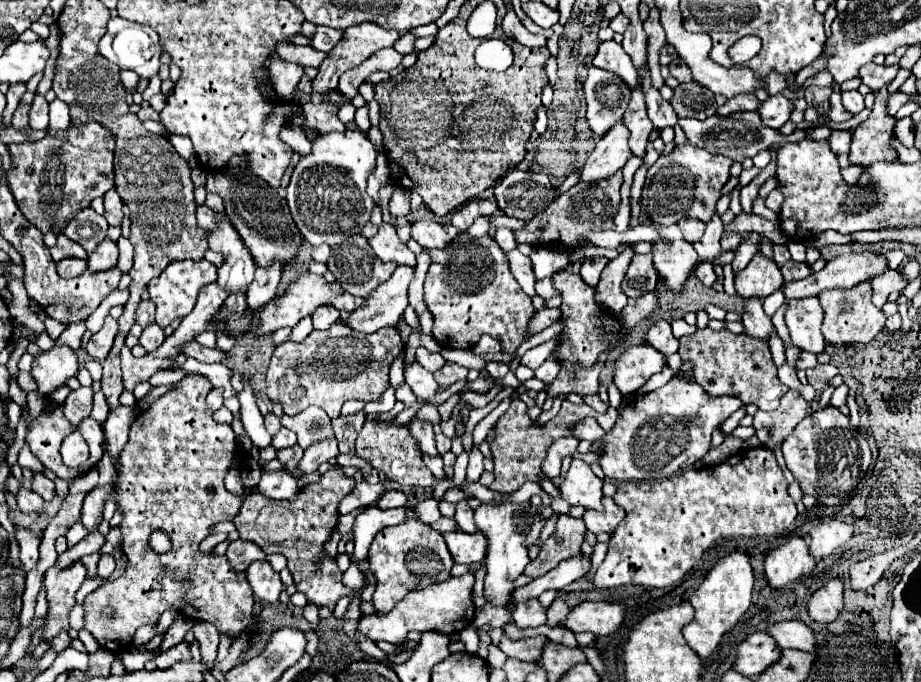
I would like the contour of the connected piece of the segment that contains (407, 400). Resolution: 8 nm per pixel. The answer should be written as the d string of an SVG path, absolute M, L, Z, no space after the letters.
M403 383L401 387L397 387L397 401L403 401L405 407L411 407L417 403L417 397L413 395L413 391L409 389L407 383Z

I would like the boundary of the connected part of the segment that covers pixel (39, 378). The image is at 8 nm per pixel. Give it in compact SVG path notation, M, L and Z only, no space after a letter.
M53 347L51 351L35 357L33 379L41 397L51 397L53 391L67 385L67 379L77 375L77 357L69 347Z

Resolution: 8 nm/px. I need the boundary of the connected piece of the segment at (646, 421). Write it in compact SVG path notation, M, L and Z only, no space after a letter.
M693 373L673 377L665 387L631 399L611 431L605 433L599 465L609 479L641 481L663 479L689 469L711 449L711 433L743 403L731 397L711 397L695 383Z

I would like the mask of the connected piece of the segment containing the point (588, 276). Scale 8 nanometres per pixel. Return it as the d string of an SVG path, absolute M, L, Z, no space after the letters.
M605 257L585 259L585 261L581 263L579 275L581 275L581 279L583 279L585 283L589 283L591 287L595 287L595 285L599 283L599 277L601 277L601 271L603 271L605 265L607 265L607 259L605 259Z

